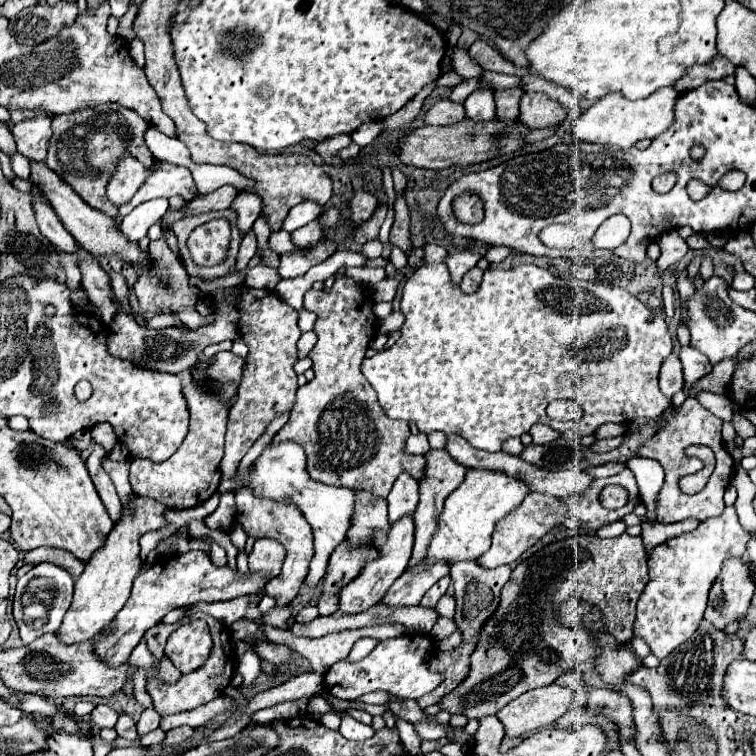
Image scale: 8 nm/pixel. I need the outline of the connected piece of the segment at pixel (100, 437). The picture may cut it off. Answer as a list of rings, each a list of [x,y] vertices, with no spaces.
[[[100,423],[100,425],[96,425],[90,433],[92,433],[92,441],[98,443],[98,445],[102,445],[102,447],[106,449],[106,453],[110,453],[110,451],[114,449],[114,445],[116,445],[116,435],[114,435],[110,423],[104,423],[104,425]]]

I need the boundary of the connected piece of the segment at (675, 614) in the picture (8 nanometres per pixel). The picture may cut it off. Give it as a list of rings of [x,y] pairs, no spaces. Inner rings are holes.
[[[728,505],[722,515],[702,521],[698,529],[668,539],[650,553],[650,581],[636,605],[638,615],[634,623],[634,635],[644,639],[658,659],[664,659],[670,651],[692,637],[700,625],[700,619],[704,617],[708,591],[716,575],[720,575],[722,561],[744,555],[746,543],[750,539],[752,533],[740,525],[734,505]]]

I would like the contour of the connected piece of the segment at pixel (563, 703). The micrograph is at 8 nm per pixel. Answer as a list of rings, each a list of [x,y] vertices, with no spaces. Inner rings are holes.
[[[558,685],[532,689],[502,707],[496,717],[504,725],[504,735],[510,739],[552,725],[574,705],[574,691]]]

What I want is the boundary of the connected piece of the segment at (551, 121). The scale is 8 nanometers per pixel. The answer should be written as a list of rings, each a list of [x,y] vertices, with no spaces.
[[[530,91],[522,95],[518,121],[528,129],[558,127],[564,119],[566,119],[566,109],[560,107],[560,103],[552,101],[548,95],[530,93]]]

